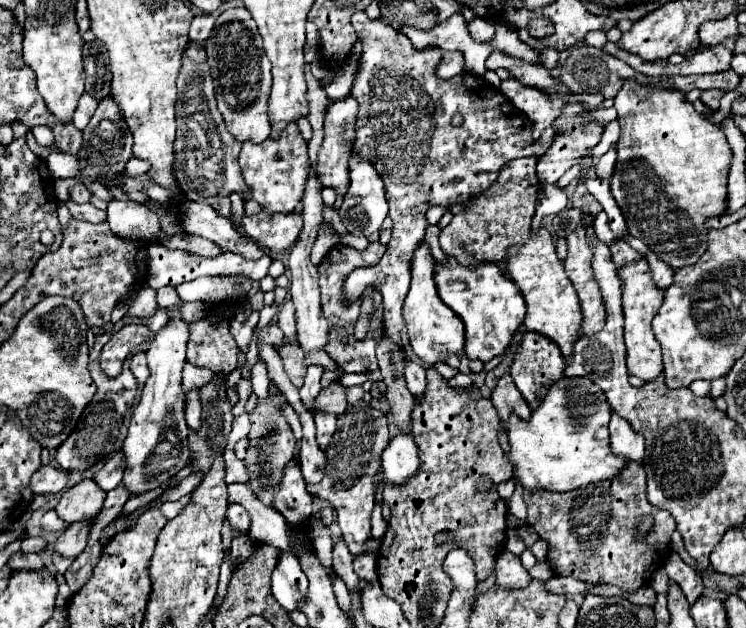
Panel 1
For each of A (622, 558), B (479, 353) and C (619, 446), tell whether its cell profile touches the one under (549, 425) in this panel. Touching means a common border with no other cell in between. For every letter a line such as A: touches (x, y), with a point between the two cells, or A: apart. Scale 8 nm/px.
A: touches (581, 486)
B: apart
C: touches (609, 441)

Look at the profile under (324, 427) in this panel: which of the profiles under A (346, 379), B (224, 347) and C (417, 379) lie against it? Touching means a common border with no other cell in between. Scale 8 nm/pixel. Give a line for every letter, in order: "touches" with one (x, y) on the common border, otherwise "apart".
A: apart
B: apart
C: apart

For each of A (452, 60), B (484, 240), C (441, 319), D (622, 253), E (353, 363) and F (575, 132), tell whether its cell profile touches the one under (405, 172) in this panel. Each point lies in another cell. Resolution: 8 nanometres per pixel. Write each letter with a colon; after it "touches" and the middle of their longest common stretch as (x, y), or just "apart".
A: touches (441, 76)
B: touches (498, 173)
C: touches (409, 283)
D: apart
E: touches (350, 272)
F: touches (552, 143)

